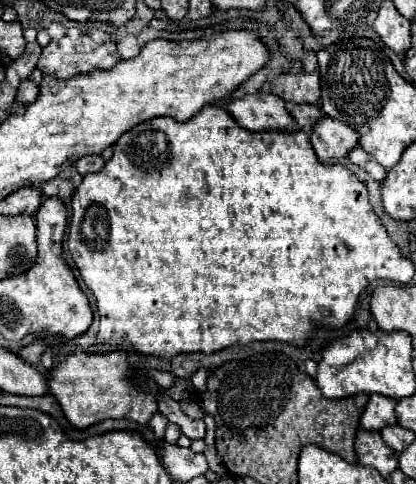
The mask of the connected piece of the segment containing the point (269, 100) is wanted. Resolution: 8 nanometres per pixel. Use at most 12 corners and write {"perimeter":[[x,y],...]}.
{"perimeter":[[252,93],[228,105],[248,131],[298,131],[286,101]]}

